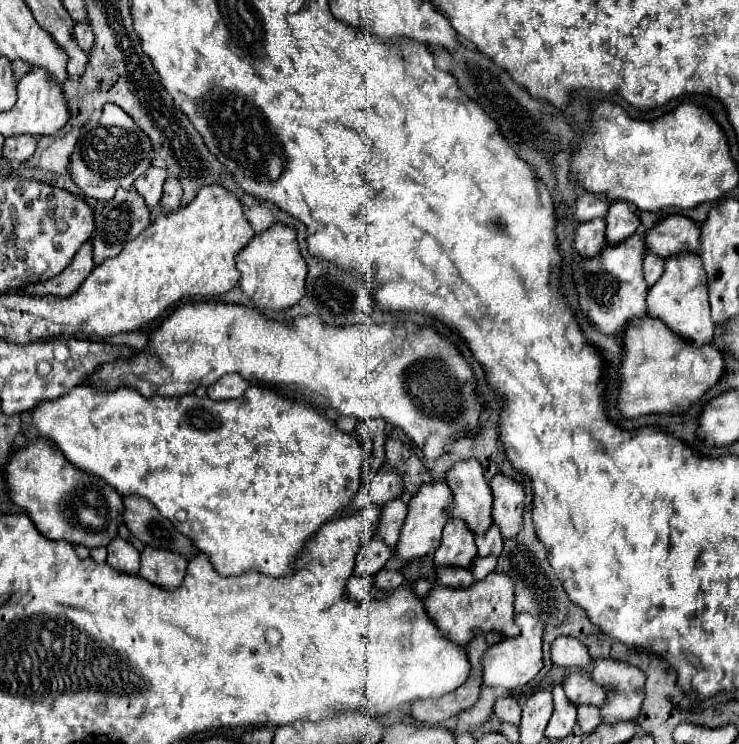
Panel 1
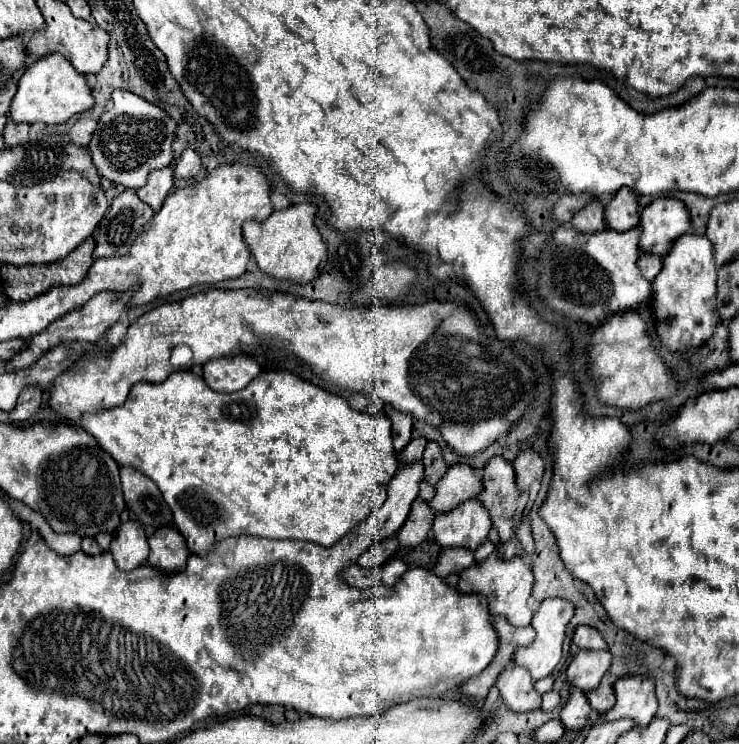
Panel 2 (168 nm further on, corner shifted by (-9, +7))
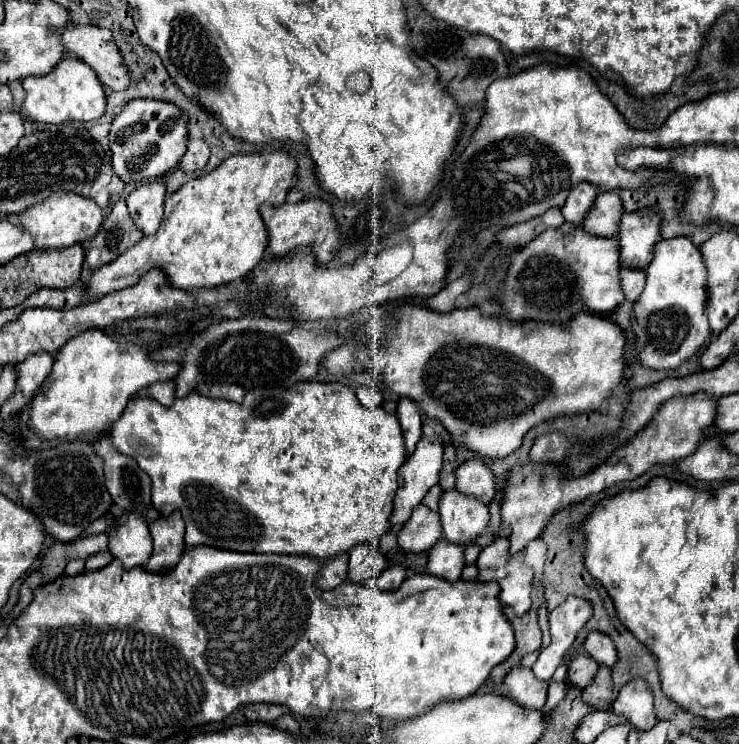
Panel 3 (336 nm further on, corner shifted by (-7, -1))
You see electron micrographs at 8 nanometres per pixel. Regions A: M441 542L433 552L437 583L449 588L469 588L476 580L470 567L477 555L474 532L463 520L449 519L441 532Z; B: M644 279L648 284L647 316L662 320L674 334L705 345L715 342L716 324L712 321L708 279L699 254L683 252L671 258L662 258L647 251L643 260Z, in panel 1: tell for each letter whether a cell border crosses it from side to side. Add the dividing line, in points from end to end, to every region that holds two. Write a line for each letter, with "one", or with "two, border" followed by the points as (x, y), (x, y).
A: two, border (437, 567), (457, 565), (469, 569)
B: two, border (665, 259), (662, 273), (649, 287)

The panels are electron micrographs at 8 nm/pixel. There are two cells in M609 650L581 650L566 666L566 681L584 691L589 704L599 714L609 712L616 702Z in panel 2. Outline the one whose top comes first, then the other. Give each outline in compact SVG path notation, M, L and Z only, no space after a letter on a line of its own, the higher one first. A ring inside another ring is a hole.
M581 650L574 659L566 666L566 681L571 687L587 692L599 686L601 679L610 671L612 655L609 650Z
M608 671L607 674L601 679L597 688L585 692L589 704L591 704L593 709L598 711L601 715L609 712L616 702L613 686L614 678L612 676L612 672Z

